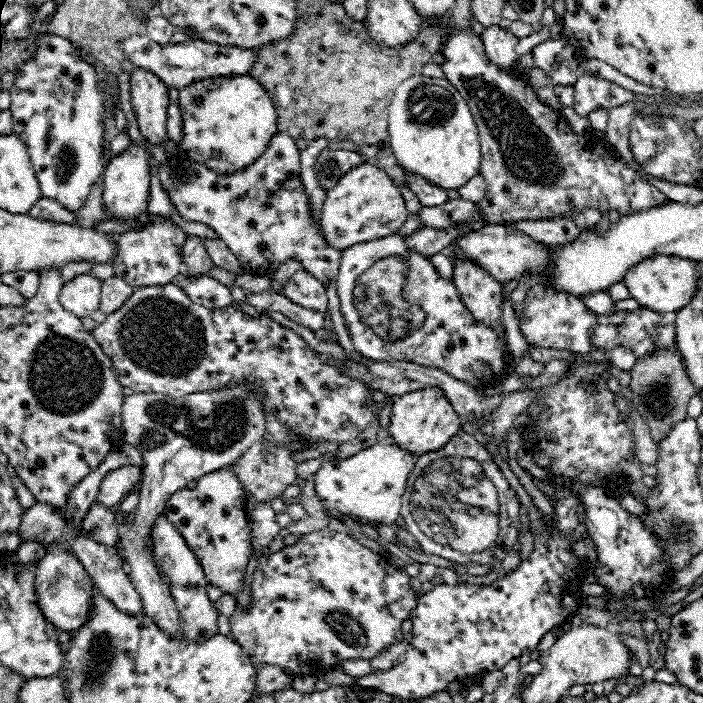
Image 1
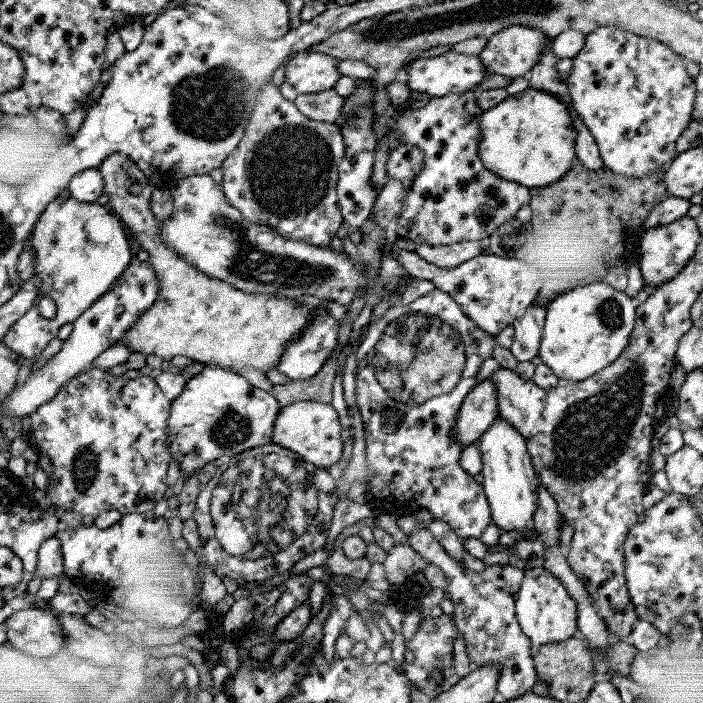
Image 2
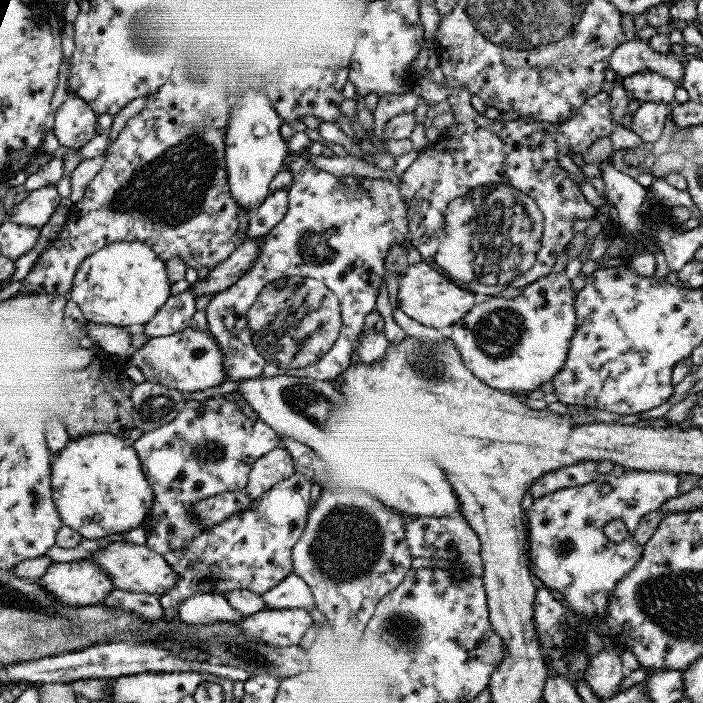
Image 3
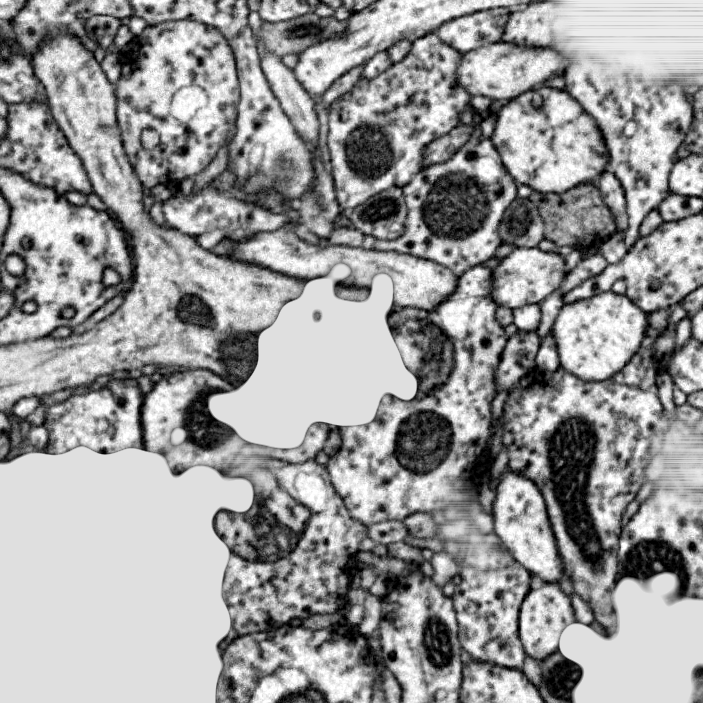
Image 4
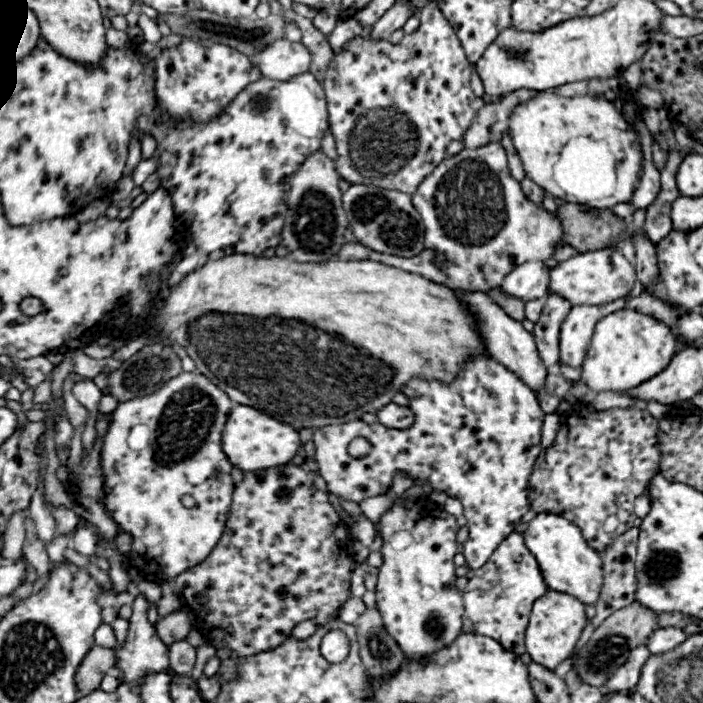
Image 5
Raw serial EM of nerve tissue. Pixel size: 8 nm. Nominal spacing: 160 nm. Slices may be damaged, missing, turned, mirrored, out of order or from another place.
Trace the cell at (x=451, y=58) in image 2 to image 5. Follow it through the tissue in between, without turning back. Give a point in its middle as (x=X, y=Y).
(x=585, y=48)

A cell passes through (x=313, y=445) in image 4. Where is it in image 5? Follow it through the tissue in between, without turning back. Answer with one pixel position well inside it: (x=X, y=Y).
(x=252, y=440)

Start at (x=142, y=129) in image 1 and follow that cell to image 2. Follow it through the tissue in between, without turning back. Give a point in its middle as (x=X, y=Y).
(x=512, y=52)

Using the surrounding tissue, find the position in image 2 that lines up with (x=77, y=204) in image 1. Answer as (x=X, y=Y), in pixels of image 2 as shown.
(x=382, y=36)

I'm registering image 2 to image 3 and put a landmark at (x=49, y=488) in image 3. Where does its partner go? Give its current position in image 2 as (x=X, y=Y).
(x=587, y=117)

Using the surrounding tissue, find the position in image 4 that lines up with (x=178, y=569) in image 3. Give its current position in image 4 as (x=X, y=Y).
(x=438, y=87)

